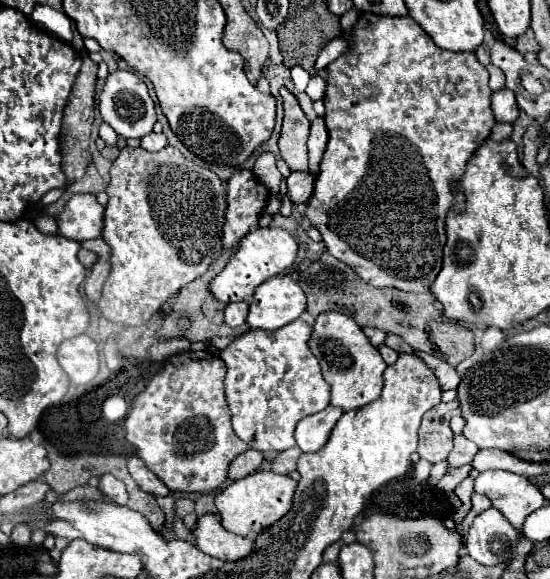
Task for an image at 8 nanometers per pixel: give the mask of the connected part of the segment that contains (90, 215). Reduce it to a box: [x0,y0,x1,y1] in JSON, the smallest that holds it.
[58,194,104,242]

